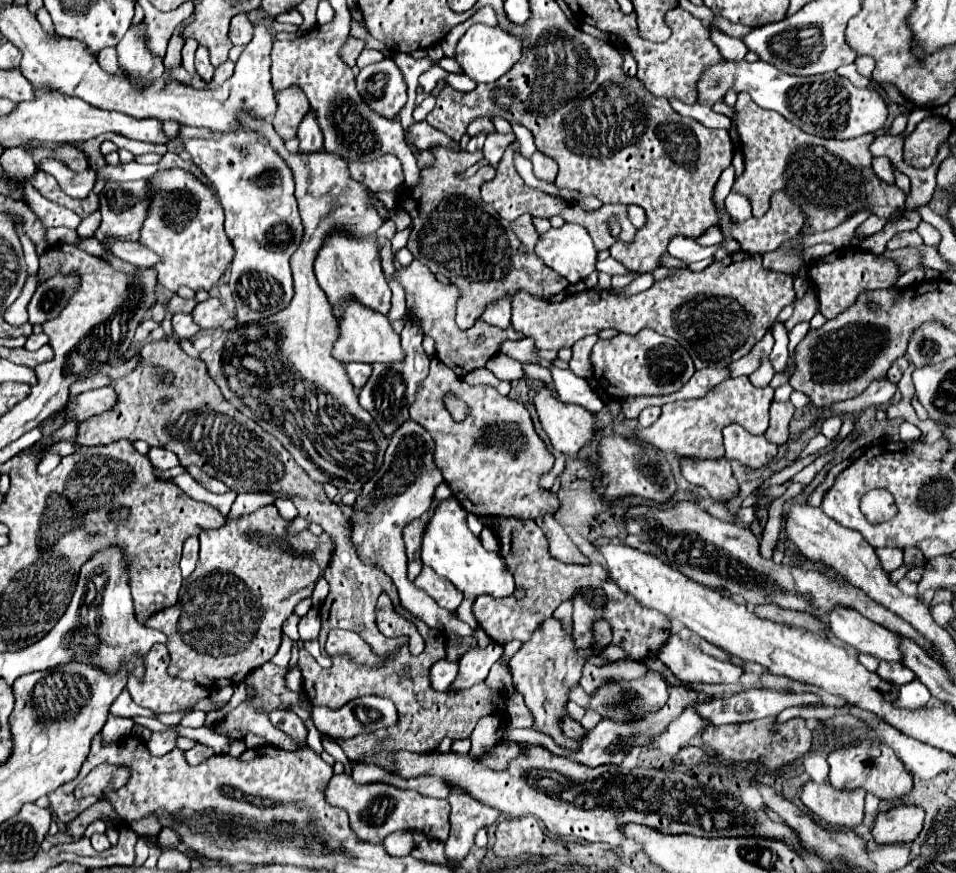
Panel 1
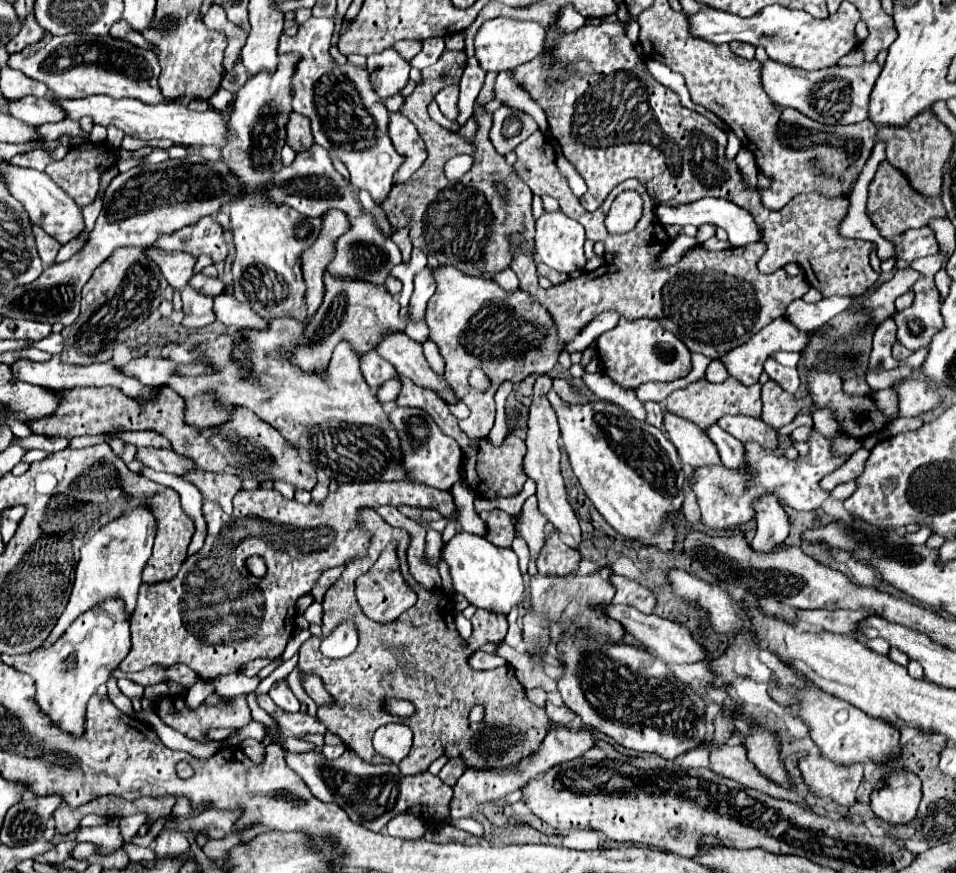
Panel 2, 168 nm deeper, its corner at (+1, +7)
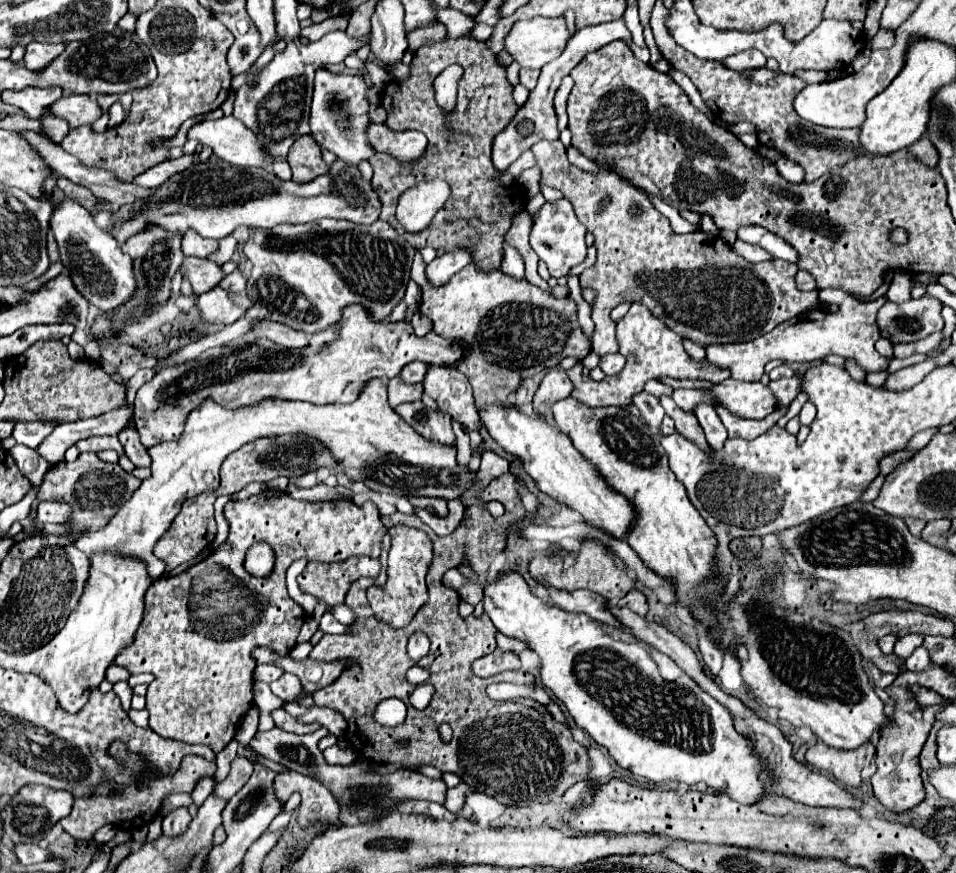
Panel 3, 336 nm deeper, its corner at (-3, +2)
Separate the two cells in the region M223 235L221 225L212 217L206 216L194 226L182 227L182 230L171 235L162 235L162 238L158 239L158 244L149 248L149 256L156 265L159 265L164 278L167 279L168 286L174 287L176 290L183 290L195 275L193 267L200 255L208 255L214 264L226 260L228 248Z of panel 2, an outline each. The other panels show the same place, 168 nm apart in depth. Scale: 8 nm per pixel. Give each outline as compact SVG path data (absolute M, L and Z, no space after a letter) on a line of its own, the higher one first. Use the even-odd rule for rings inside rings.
M206 216L194 226L182 227L182 230L171 235L162 235L157 245L163 250L181 251L194 257L206 254L214 264L218 264L228 256L223 235L221 225Z
M158 245L150 247L148 252L155 264L159 265L168 286L176 290L183 290L195 275L193 267L198 257L194 255L181 251L163 250Z

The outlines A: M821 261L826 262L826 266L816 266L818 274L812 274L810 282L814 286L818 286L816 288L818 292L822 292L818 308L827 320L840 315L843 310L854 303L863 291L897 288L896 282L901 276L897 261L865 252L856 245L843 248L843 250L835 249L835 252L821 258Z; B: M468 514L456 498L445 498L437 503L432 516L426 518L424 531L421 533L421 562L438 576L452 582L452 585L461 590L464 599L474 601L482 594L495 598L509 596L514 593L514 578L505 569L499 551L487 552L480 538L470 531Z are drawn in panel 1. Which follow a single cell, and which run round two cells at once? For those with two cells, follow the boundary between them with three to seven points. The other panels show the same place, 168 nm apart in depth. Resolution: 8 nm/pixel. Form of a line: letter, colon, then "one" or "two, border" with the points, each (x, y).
A: one
B: one

